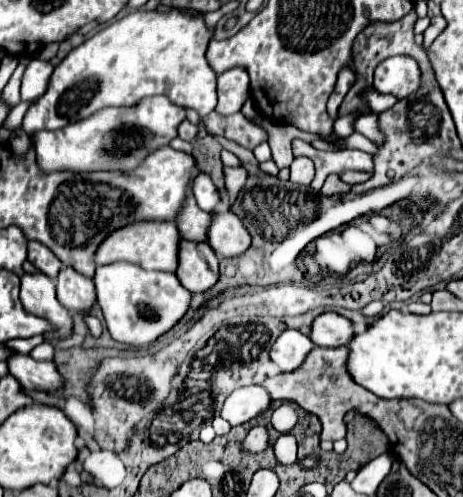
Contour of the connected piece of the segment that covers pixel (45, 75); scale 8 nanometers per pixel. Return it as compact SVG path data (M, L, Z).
M32 58L22 78L22 100L28 100L28 102L38 100L48 90L52 72L54 72L54 66L50 62Z

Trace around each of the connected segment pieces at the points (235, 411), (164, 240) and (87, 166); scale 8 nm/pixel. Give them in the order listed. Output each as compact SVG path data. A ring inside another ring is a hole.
M252 384L248 388L234 390L226 398L220 416L226 422L230 422L230 426L238 426L238 424L244 424L244 422L256 418L258 414L262 414L264 410L268 410L268 406L270 406L268 392L262 386Z
M132 222L130 226L122 226L122 230L114 230L102 246L98 246L98 254L94 254L94 262L112 264L118 260L132 262L144 270L162 270L174 272L178 266L178 228L174 222Z
M162 96L144 98L138 106L132 108L98 110L98 114L74 122L72 126L66 126L58 132L36 132L34 148L38 166L44 172L54 172L54 170L130 172L150 152L170 144L170 140L178 136L178 126L184 118L186 118L184 108L172 104L168 98Z

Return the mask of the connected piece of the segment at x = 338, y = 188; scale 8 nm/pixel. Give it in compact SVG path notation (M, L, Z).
M330 174L324 182L324 188L322 188L322 194L324 196L334 196L334 194L346 194L348 192L348 184L342 184L340 178L336 174Z

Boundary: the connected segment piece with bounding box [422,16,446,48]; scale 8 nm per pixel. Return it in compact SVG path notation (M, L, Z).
M436 16L436 18L430 18L430 26L426 28L426 32L424 32L424 48L428 48L432 42L434 42L434 38L444 30L444 26L446 26L446 22L444 22L444 18L442 16Z

